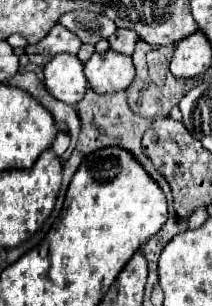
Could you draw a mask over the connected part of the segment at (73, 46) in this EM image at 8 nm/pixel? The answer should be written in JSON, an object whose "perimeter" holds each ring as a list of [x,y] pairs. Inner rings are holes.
{"perimeter":[[[56,24],[50,34],[44,38],[44,42],[40,42],[40,46],[26,46],[26,54],[48,54],[48,56],[56,56],[60,52],[68,52],[68,54],[76,54],[80,50],[82,42],[80,38],[76,38],[76,34],[72,34],[66,26]]]}

